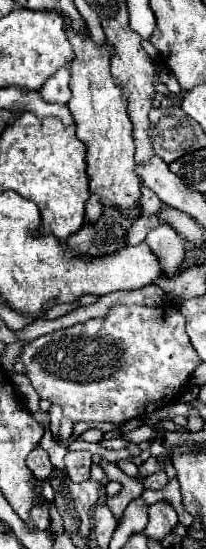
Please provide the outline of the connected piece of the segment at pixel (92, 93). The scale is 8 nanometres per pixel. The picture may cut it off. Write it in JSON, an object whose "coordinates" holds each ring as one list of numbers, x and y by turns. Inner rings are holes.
{"coordinates":[[90,32,82,34,84,50,72,62,70,68,70,90,72,98,68,108,78,126,78,138,88,148,88,176,90,190,100,196,100,202,128,208,128,212,136,212,136,202,140,200,140,178,136,174,134,162,134,138,132,138,132,122,128,118,128,102,122,86,110,74,110,58,112,44,94,44]]}

